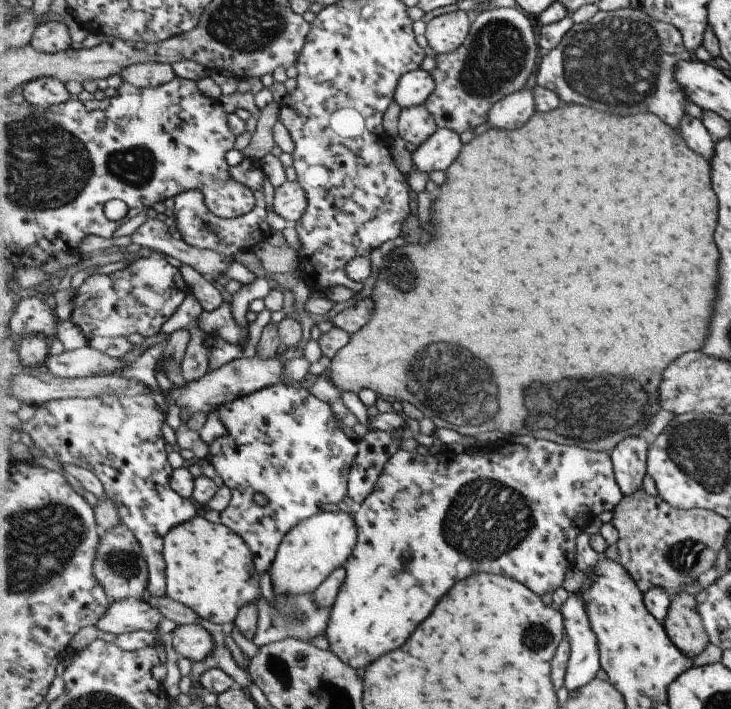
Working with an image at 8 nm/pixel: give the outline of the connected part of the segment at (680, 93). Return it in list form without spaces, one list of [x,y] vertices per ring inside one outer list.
[[[643,8],[600,10],[591,20],[575,23],[557,48],[544,53],[533,83],[557,92],[565,104],[587,104],[621,116],[653,112],[663,122],[679,130],[689,98],[674,75],[675,65],[690,61],[691,53],[685,46],[684,35],[676,26],[651,18]]]

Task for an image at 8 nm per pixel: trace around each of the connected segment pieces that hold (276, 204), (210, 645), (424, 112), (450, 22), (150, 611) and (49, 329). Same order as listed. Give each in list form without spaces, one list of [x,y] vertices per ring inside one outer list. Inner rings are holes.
[[[298,180],[287,181],[276,189],[272,210],[281,216],[287,225],[295,225],[301,220],[308,207],[308,194]]]
[[[198,624],[176,626],[172,645],[186,659],[204,661],[216,648],[214,636]]]
[[[426,105],[402,109],[398,120],[398,134],[407,142],[420,147],[437,131],[436,118]]]
[[[457,10],[433,17],[426,24],[425,37],[433,55],[449,54],[464,44],[472,30],[468,11]]]
[[[131,597],[113,602],[96,626],[101,633],[122,635],[133,631],[157,632],[157,628],[164,621],[162,612],[153,602]]]
[[[23,298],[16,305],[16,310],[11,320],[9,335],[20,338],[27,334],[45,334],[52,338],[59,334],[59,320],[54,317],[53,308],[43,299]]]

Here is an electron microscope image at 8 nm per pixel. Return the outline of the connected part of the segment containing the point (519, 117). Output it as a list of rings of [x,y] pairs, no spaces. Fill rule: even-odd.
[[[525,87],[493,105],[487,123],[493,128],[513,130],[525,126],[535,112],[537,108],[535,108],[534,92],[531,87]]]

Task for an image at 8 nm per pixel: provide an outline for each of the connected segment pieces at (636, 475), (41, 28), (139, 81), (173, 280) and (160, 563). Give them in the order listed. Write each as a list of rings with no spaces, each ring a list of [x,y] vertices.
[[[631,437],[612,450],[612,461],[617,482],[624,496],[635,495],[648,473],[649,446],[645,438]]]
[[[63,20],[40,24],[32,36],[32,45],[44,53],[68,51],[73,42],[69,25]]]
[[[143,63],[125,69],[121,78],[140,88],[157,88],[166,85],[176,77],[172,64],[169,63]]]
[[[155,252],[150,257],[141,258],[141,262],[135,262],[111,276],[94,274],[88,276],[76,290],[72,302],[72,312],[69,320],[78,327],[87,340],[95,336],[129,336],[139,333],[143,337],[155,336],[161,332],[163,324],[179,310],[187,294],[191,293],[188,282],[185,282],[179,268],[171,266],[161,252]]]
[[[104,395],[100,398],[93,398],[93,400],[99,400],[101,404],[103,404],[103,410],[105,410],[105,414],[103,414],[103,422],[83,422],[85,418],[79,418],[78,412],[81,412],[81,416],[87,416],[87,414],[83,414],[83,412],[87,412],[87,408],[89,406],[79,406],[81,404],[81,400],[78,398],[72,399],[57,399],[54,401],[49,401],[38,406],[32,407],[32,409],[25,413],[25,421],[24,428],[21,435],[18,437],[19,439],[31,440],[40,450],[42,450],[50,459],[57,460],[62,465],[65,464],[74,464],[80,466],[81,468],[86,468],[90,470],[103,485],[103,490],[109,495],[117,504],[120,510],[120,515],[122,518],[122,522],[125,523],[133,532],[136,534],[136,537],[140,540],[141,546],[143,548],[143,552],[145,558],[148,560],[148,571],[149,571],[149,580],[148,580],[148,590],[149,594],[151,594],[152,601],[161,600],[163,597],[168,594],[168,584],[167,584],[167,562],[164,557],[164,540],[165,535],[171,532],[172,528],[191,520],[197,516],[197,508],[195,508],[195,504],[191,502],[190,499],[181,496],[176,490],[173,490],[171,476],[174,471],[173,466],[171,466],[171,462],[169,462],[169,453],[167,453],[167,442],[165,438],[163,438],[163,424],[165,424],[165,420],[167,420],[167,415],[163,414],[161,410],[159,410],[159,406],[157,406],[157,402],[153,400],[151,395],[139,395],[136,397],[115,397],[111,395]]]

